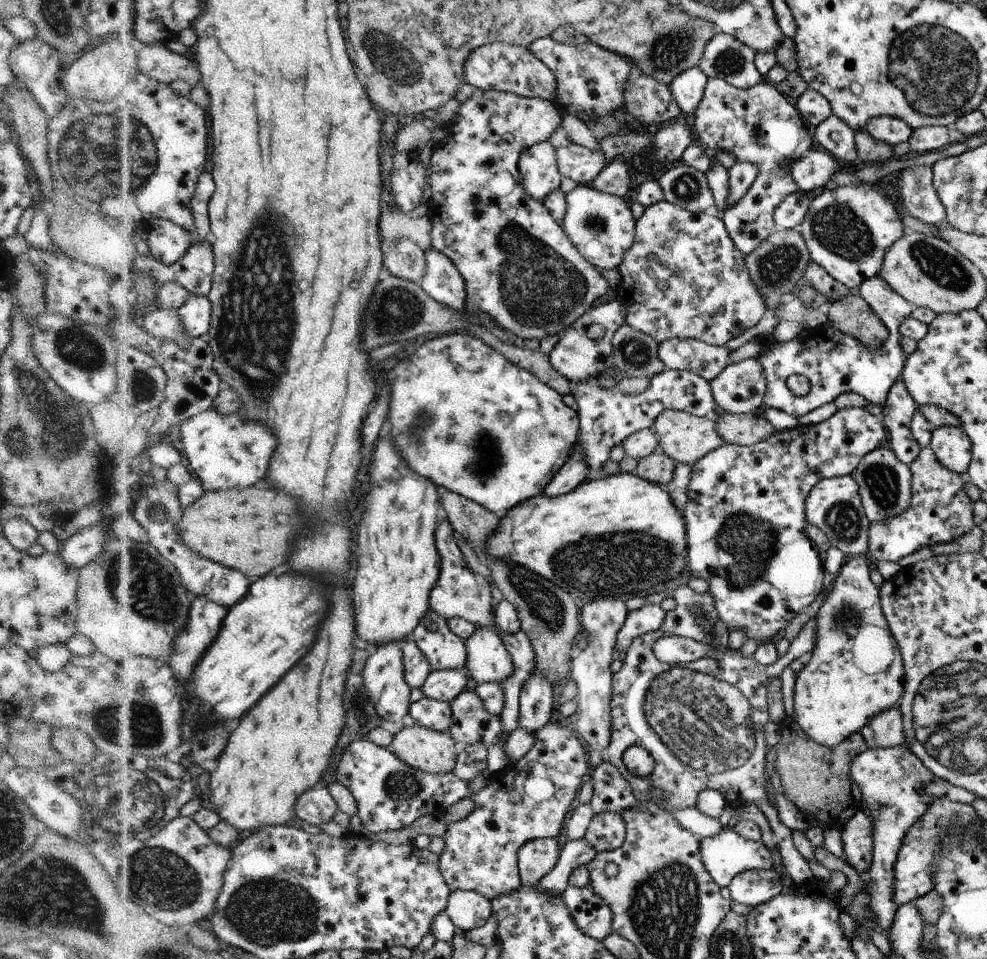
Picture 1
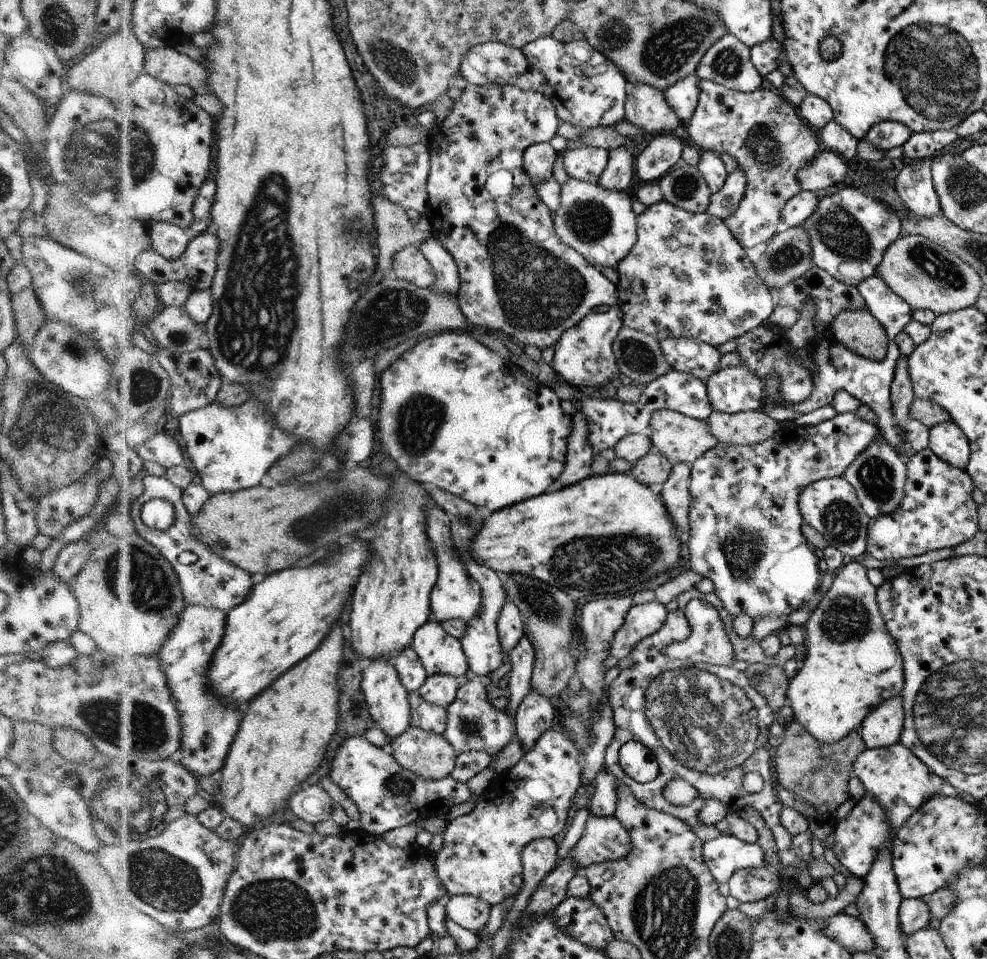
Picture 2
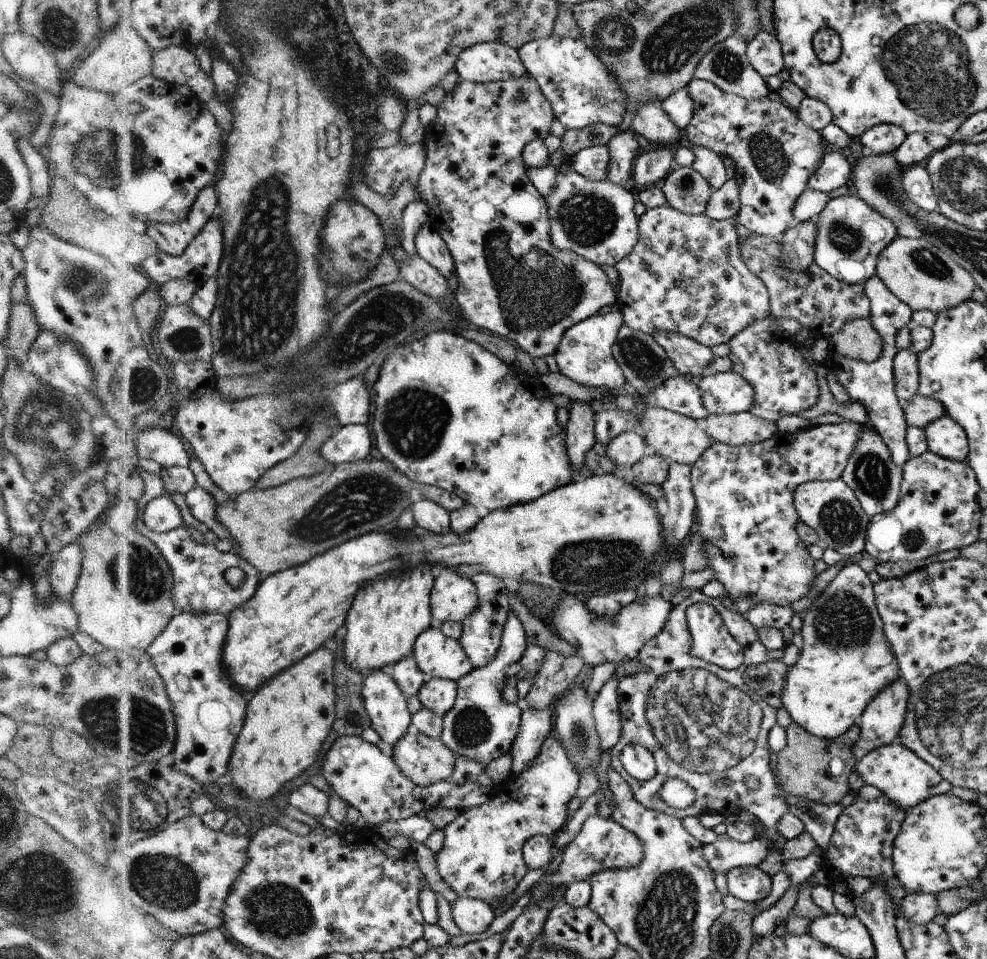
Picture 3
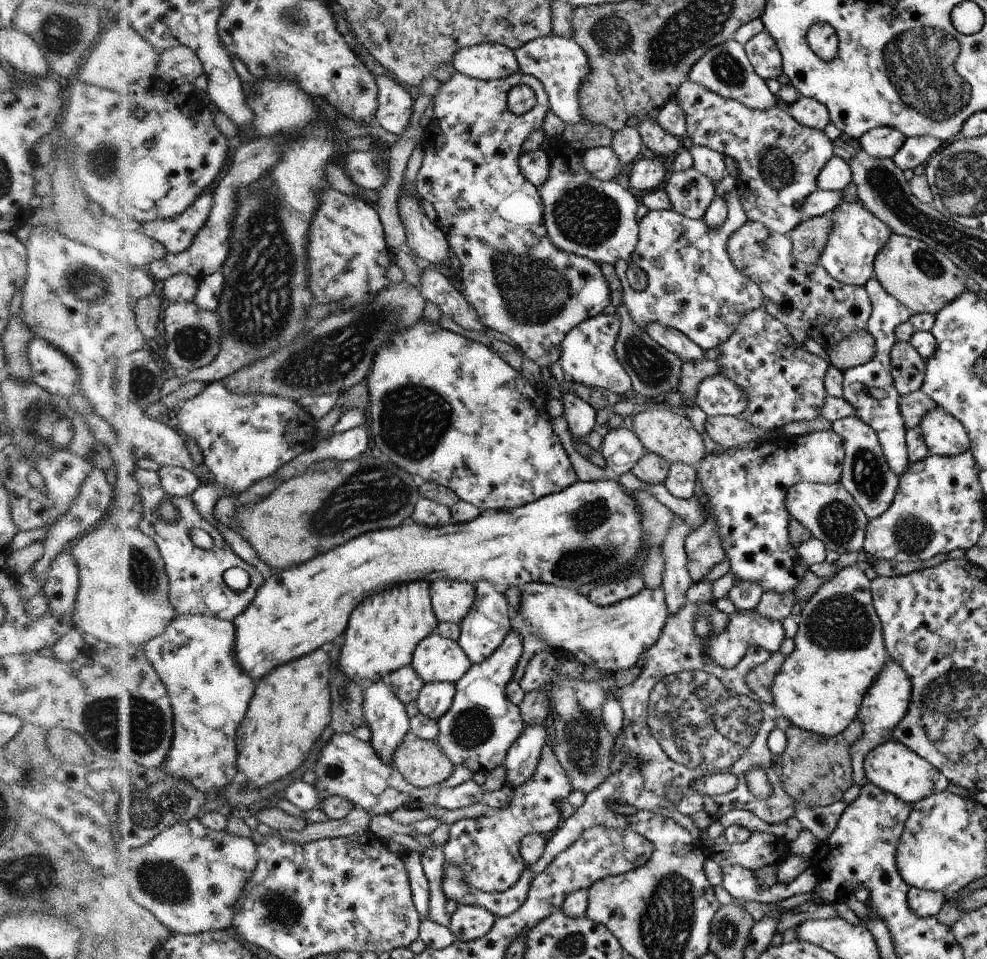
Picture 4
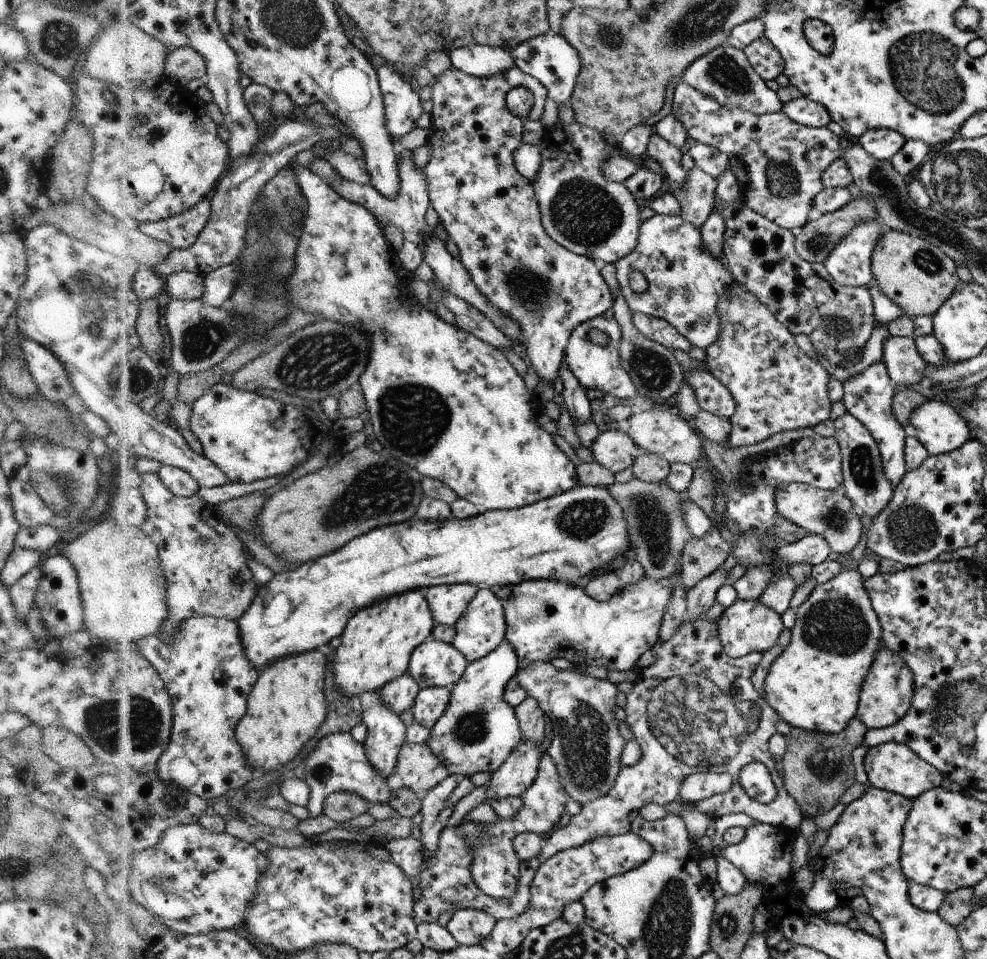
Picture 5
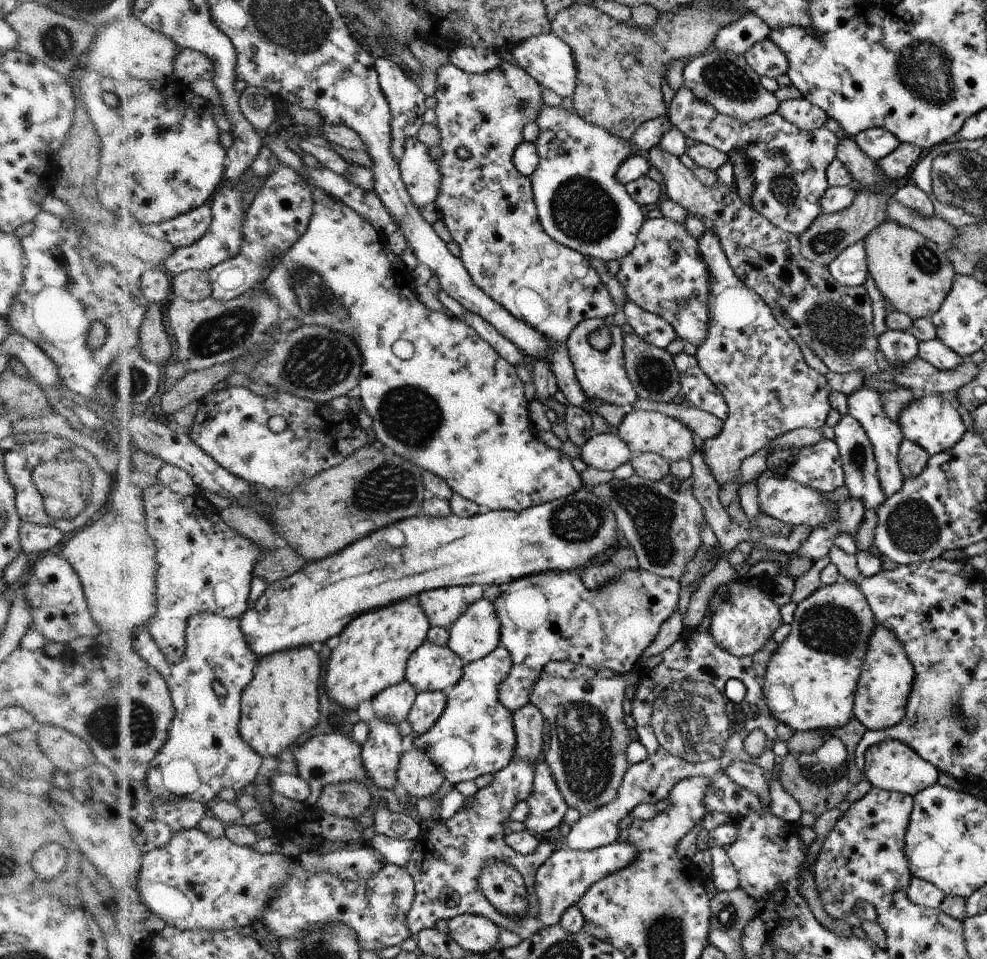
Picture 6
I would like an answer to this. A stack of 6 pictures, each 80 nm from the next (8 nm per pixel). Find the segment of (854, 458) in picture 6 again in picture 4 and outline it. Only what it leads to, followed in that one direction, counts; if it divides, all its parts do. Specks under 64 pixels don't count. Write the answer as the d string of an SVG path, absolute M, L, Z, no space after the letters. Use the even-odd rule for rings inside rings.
M856 415L835 420L832 429L843 439L843 448L846 450L840 483L872 520L890 508L899 485L899 476L890 470L877 434Z

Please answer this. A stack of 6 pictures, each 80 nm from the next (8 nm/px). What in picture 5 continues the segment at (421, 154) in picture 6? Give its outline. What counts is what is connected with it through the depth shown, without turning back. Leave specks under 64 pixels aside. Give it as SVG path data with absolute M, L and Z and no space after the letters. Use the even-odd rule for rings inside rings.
M404 149L402 152L398 152L398 154L401 154L398 155L398 161L399 177L402 184L400 185L399 195L394 200L382 196L382 193L370 184L365 185L356 181L352 182L346 177L340 177L337 181L330 184L340 195L344 195L344 198L368 207L368 210L374 214L380 226L392 224L392 226L396 226L396 228L403 232L403 247L398 255L403 270L410 274L418 268L423 260L423 246L425 242L430 237L437 236L434 234L434 230L430 230L430 227L424 219L424 214L431 203L427 174L423 169L417 168L414 165L414 151L412 149Z

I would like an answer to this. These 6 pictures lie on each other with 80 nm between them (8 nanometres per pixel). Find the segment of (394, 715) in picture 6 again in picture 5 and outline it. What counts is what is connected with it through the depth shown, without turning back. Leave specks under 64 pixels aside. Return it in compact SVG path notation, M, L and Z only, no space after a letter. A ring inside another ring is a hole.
M406 673L394 681L390 681L386 686L379 690L382 695L383 702L400 714L404 714L406 710L411 710L415 704L415 698L419 694L420 684L410 674Z

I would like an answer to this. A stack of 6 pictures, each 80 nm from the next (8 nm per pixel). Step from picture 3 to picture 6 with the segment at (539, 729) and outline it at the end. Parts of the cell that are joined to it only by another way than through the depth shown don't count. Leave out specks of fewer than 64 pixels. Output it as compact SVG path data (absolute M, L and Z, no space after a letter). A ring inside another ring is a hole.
M513 760L506 768L493 774L494 779L489 785L478 790L469 808L460 807L448 819L438 818L433 827L420 832L412 841L415 847L405 866L415 881L415 900L406 918L412 937L418 936L424 929L436 928L438 920L448 922L463 914L485 916L500 929L521 937L522 941L548 928L539 919L541 903L539 894L535 891L535 878L540 868L553 856L555 846L552 840L543 839L534 855L520 854L507 845L508 830L504 826L519 802L526 801L531 796L535 766L536 763ZM495 861L505 861L523 875L528 891L529 912L522 919L505 917L491 905L481 889L481 873Z

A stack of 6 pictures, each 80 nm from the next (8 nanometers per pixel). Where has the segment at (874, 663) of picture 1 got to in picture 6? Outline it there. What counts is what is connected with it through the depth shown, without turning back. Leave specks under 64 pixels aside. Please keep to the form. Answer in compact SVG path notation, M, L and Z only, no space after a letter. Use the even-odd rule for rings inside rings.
M840 579L833 585L823 585L818 590L815 590L808 598L797 604L793 621L791 622L791 631L786 636L784 641L778 645L778 648L773 652L767 664L767 669L763 679L760 681L763 687L763 693L767 702L768 710L772 716L782 724L790 726L796 731L815 731L815 730L832 730L845 725L850 718L854 716L855 694L858 688L859 678L863 672L863 660L867 654L867 644L871 638L871 632L875 629L875 624L878 620L875 618L875 613L871 609L871 605L867 602L867 597L856 583L848 582Z

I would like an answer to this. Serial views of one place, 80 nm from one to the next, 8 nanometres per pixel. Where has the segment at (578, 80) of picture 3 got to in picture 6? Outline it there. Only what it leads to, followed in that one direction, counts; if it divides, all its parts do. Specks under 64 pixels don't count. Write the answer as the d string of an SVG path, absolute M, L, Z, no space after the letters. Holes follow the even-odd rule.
M548 32L530 37L521 45L515 45L512 54L518 66L524 68L528 74L531 74L532 78L535 78L536 82L539 82L542 87L550 88L562 98L572 96L577 74L576 61L574 60L572 49L554 33Z

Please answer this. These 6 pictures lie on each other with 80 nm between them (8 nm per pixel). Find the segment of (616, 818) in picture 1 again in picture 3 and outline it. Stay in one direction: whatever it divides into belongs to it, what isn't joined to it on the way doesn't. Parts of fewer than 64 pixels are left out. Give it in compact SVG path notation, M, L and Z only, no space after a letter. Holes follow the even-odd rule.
M598 814L587 818L581 826L581 831L565 846L558 868L551 875L543 876L531 890L530 902L536 903L540 899L546 899L557 887L567 889L573 882L590 882L591 876L599 872L635 867L643 859L643 848L643 842L620 823L606 820Z

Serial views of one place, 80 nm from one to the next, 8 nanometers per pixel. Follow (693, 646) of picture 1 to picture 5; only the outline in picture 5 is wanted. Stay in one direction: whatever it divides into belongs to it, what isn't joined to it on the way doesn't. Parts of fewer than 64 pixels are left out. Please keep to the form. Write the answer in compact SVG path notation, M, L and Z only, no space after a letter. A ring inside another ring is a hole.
M736 599L719 616L717 631L724 652L732 657L743 657L750 653L762 653L771 649L778 640L778 634L784 630L780 616L773 609L766 607L760 599Z

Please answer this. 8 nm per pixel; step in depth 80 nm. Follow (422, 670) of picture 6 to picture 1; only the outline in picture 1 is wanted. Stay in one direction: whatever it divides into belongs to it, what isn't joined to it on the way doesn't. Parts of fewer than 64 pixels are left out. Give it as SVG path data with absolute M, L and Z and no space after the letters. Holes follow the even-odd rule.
M434 611L416 626L412 636L423 651L432 670L463 669L467 664L467 647L463 638L456 636L447 625L447 620Z

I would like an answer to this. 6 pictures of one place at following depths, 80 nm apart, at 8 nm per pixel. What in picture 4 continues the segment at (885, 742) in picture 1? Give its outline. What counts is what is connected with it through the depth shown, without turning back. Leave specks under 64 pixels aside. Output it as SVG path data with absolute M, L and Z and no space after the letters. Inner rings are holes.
M890 658L887 665L880 669L879 677L875 678L870 690L863 698L862 708L859 710L857 720L863 726L863 735L850 747L852 765L852 780L855 784L863 787L868 782L864 770L866 755L874 750L879 744L891 739L892 730L906 716L912 696L912 685L908 673L903 666Z

